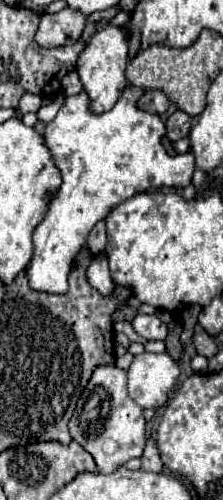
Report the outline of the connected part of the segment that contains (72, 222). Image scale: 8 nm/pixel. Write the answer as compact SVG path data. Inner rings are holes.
M128 85L118 103L106 111L106 113L90 113L90 101L86 93L78 93L72 97L66 97L58 115L54 117L54 123L46 125L46 147L52 155L54 165L58 167L62 175L62 185L58 187L56 195L48 201L48 211L44 219L36 225L32 243L34 253L26 267L26 277L30 283L30 289L40 293L54 293L62 295L68 291L68 273L70 263L80 253L80 249L86 245L86 237L96 225L96 221L108 217L108 213L122 201L130 199L132 195L146 191L150 187L188 187L192 183L194 173L194 157L192 155L168 155L162 147L162 137L166 133L166 125L158 115L140 111L136 107L136 99L144 91L140 87Z

